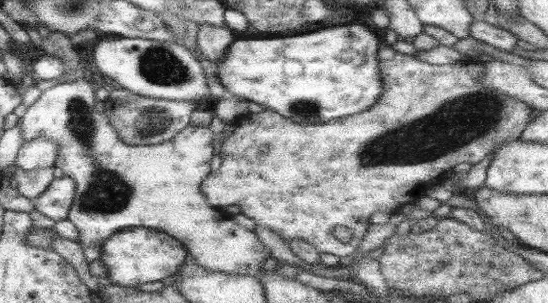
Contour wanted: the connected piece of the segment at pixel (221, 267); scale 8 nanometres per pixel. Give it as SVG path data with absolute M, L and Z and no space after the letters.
M80 78L55 81L25 109L19 121L23 143L35 137L45 137L57 145L54 166L75 183L66 220L79 232L77 244L82 247L83 244L102 243L123 229L142 227L175 238L183 245L186 254L205 271L251 277L259 274L260 263L269 258L269 250L259 242L253 230L238 226L225 212L209 206L203 193L199 192L200 182L210 171L211 129L189 125L160 143L128 145L118 137L104 113L93 110L95 101L93 86L89 82Z

